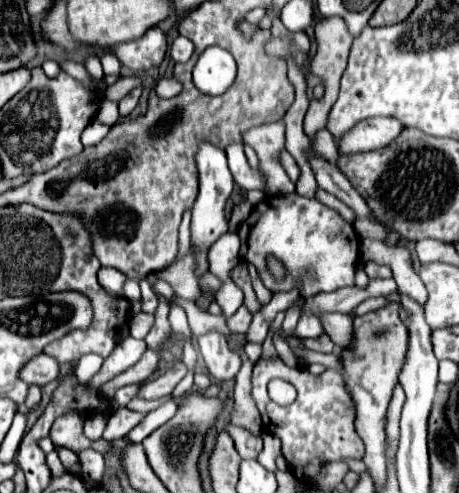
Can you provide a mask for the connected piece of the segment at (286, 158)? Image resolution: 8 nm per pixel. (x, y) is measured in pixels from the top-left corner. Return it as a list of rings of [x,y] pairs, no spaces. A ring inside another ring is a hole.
[[[284,150],[284,152],[282,152],[282,156],[280,156],[280,162],[284,164],[284,168],[286,168],[286,172],[288,172],[290,180],[297,182],[298,178],[300,178],[300,168],[298,168],[296,160],[294,160],[294,158]]]

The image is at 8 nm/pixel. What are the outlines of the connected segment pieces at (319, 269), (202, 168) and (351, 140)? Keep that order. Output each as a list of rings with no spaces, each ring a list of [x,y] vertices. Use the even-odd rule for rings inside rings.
[[[296,192],[292,196],[266,196],[254,206],[250,216],[248,246],[242,248],[242,258],[258,268],[258,274],[270,292],[290,290],[298,278],[302,278],[302,296],[334,292],[338,288],[352,286],[356,280],[360,236],[348,222],[344,230],[340,214],[318,200],[298,196]],[[268,256],[274,256],[284,266],[282,280],[276,280],[268,270]]]
[[[202,140],[196,152],[196,168],[198,168],[198,182],[200,182],[200,194],[194,202],[192,208],[192,244],[196,248],[200,248],[200,256],[198,256],[198,272],[204,274],[208,270],[208,262],[206,262],[206,250],[224,234],[228,232],[228,220],[224,214],[224,206],[226,200],[232,194],[234,188],[234,180],[226,162],[226,152],[222,148],[218,148],[216,144]]]
[[[370,118],[352,128],[340,144],[340,152],[368,152],[388,146],[400,132],[404,124],[394,118]]]

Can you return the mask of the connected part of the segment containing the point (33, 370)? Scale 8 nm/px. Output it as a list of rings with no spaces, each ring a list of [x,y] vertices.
[[[40,354],[40,356],[36,356],[34,360],[30,360],[30,362],[22,368],[20,376],[22,376],[28,384],[44,386],[44,384],[60,378],[60,364],[58,364],[58,360],[54,360],[52,356]]]

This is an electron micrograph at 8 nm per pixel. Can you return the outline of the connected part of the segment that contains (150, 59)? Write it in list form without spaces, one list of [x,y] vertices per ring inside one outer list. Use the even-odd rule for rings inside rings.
[[[150,28],[142,38],[110,46],[108,50],[114,52],[114,56],[120,60],[122,66],[136,72],[144,72],[150,68],[158,68],[162,64],[168,44],[160,28]]]

